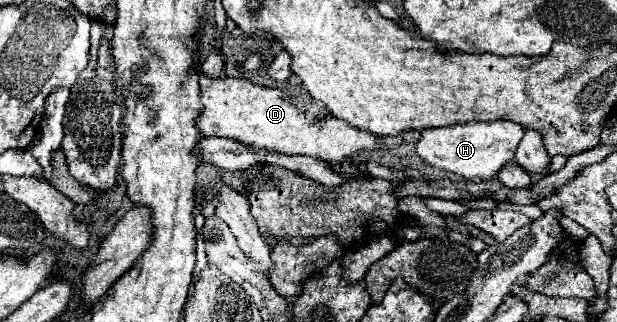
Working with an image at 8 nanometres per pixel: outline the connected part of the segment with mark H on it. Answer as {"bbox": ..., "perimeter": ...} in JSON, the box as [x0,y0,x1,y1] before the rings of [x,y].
{"bbox":[417,120,523,180],"perimeter":[[[511,120],[467,122],[443,128],[427,128],[417,142],[417,154],[439,170],[447,170],[465,180],[495,180],[499,170],[515,156],[515,148],[523,138],[523,126]]]}

